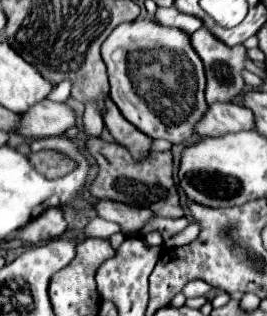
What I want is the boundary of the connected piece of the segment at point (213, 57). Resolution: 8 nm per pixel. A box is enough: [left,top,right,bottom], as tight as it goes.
[191,28,249,106]

